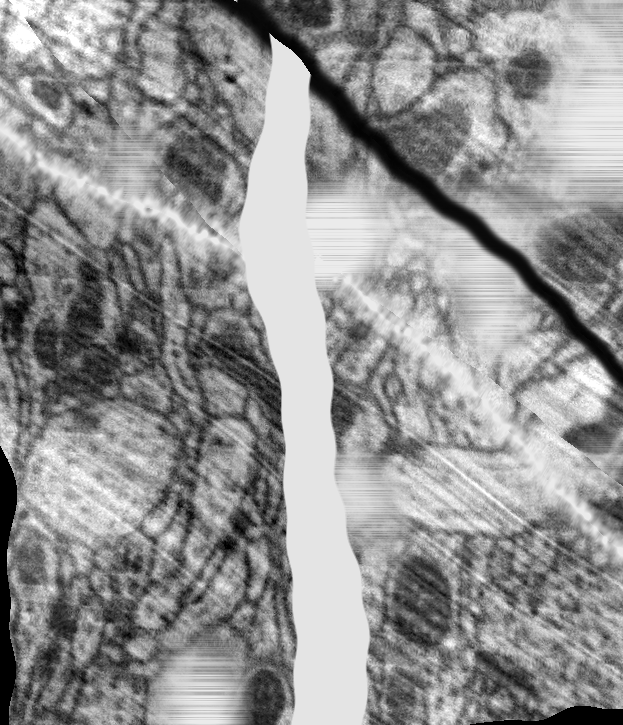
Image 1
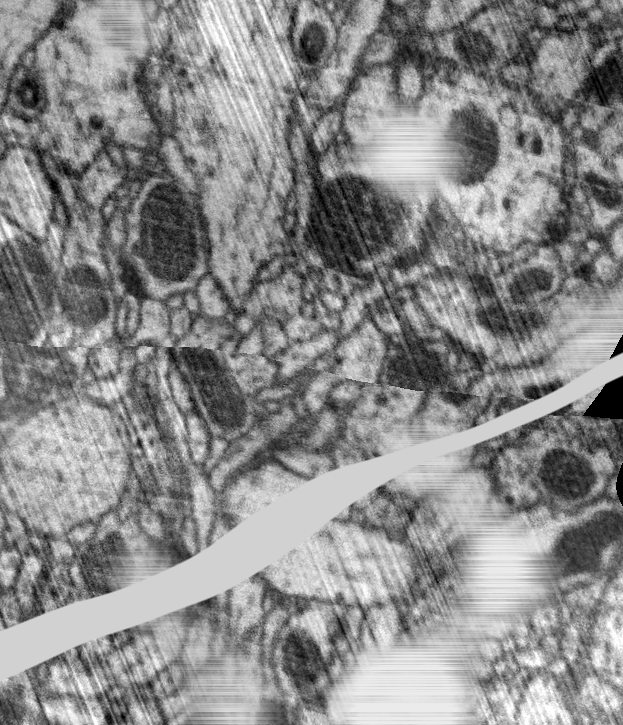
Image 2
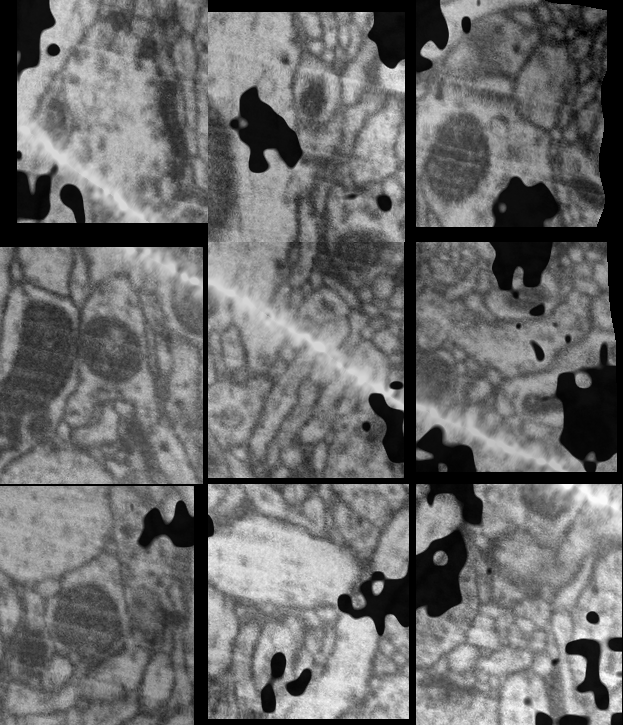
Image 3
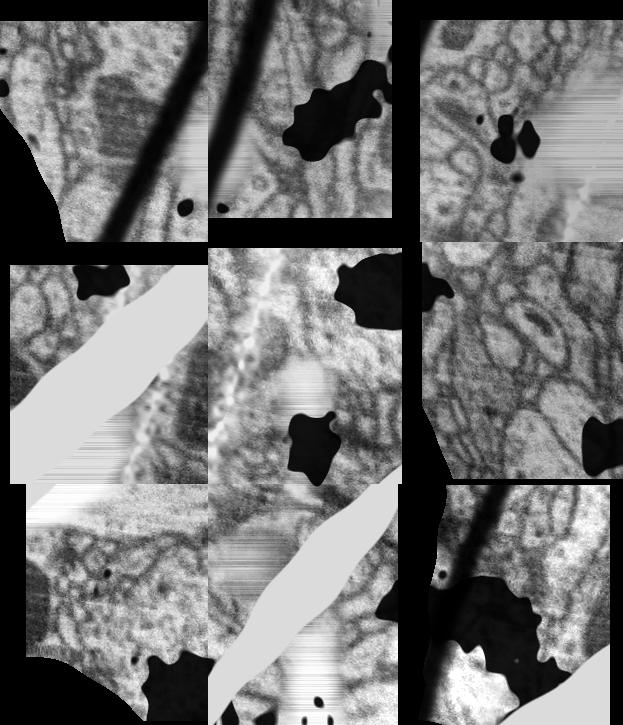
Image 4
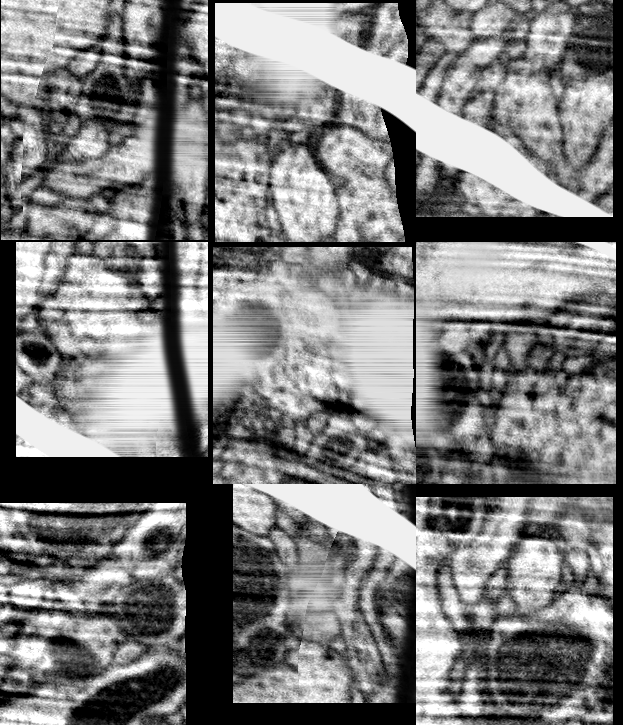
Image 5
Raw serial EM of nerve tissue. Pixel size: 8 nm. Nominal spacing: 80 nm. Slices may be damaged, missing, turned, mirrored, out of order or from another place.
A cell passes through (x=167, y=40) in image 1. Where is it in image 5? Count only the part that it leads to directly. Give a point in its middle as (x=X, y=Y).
(x=96, y=316)

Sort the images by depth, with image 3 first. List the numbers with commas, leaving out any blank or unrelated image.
3, 2, 5, 1, 4

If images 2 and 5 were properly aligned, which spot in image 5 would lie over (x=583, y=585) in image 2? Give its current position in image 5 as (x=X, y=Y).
(x=346, y=10)

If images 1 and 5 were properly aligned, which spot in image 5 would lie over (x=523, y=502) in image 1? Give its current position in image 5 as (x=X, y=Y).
(x=564, y=289)

